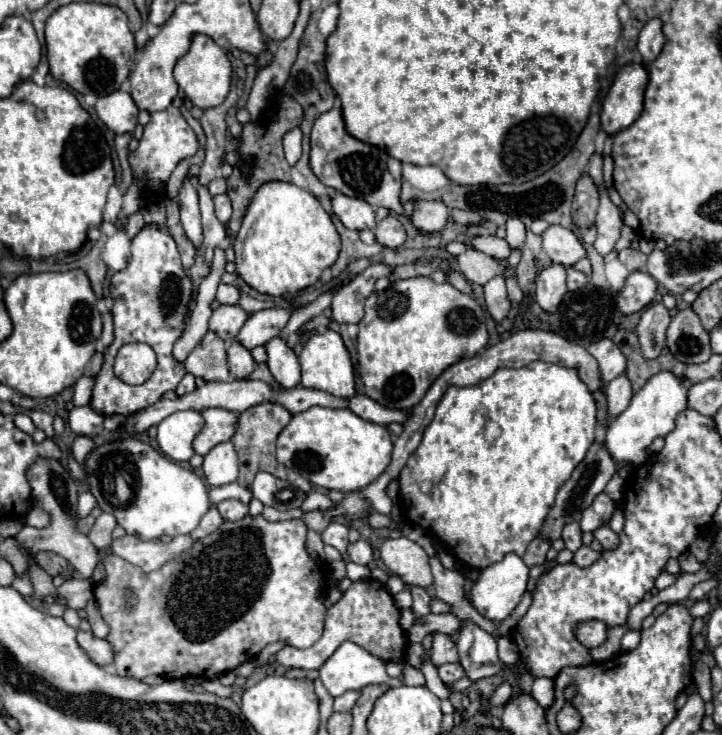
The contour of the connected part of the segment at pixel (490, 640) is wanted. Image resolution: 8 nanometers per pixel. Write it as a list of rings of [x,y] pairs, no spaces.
[[[472,620],[464,622],[456,646],[460,654],[460,664],[470,680],[492,676],[504,668],[504,664],[498,660],[496,638],[476,626]]]

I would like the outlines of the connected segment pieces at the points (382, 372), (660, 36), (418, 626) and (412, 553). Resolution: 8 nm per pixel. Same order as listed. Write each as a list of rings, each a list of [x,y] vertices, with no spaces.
[[[414,276],[408,280],[396,280],[384,292],[374,292],[366,300],[366,316],[358,324],[358,372],[366,388],[366,396],[376,400],[386,408],[410,410],[414,408],[432,382],[456,360],[478,354],[488,344],[486,332],[486,312],[470,296],[456,290],[452,284],[436,284],[428,276]]]
[[[660,18],[648,20],[648,24],[642,28],[638,38],[638,52],[642,54],[642,62],[644,64],[652,62],[660,54],[664,42],[666,42],[666,36],[662,32],[662,20]]]
[[[428,614],[420,616],[414,626],[410,628],[410,642],[422,642],[426,634],[444,632],[444,634],[456,634],[460,630],[462,622],[456,614]]]
[[[406,536],[388,538],[380,548],[380,556],[388,570],[400,576],[404,584],[428,588],[434,582],[426,550]]]

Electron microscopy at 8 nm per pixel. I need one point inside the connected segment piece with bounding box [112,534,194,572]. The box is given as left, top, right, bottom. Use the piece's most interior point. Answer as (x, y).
(147, 555)

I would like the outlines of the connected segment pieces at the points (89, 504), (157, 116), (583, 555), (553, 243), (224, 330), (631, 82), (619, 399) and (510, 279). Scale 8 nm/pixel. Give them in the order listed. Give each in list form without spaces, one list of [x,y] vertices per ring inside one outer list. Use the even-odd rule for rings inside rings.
[[[82,492],[78,498],[78,518],[88,516],[88,512],[92,512],[92,508],[96,506],[96,500],[90,492]]]
[[[170,104],[166,110],[150,114],[150,122],[144,126],[144,134],[138,142],[138,148],[134,154],[130,154],[130,166],[134,170],[134,176],[146,174],[148,180],[166,182],[172,170],[176,168],[176,164],[184,158],[194,156],[196,150],[198,150],[198,142],[194,130],[184,120],[180,108]]]
[[[580,546],[576,552],[574,552],[574,564],[580,566],[580,568],[586,568],[590,564],[594,564],[598,560],[600,552],[594,552],[590,546]]]
[[[558,224],[550,226],[544,234],[542,234],[542,246],[544,252],[550,256],[550,260],[560,262],[564,266],[572,266],[578,260],[586,258],[586,248],[582,244],[582,240],[572,232],[566,230]]]
[[[218,306],[210,318],[210,330],[218,338],[224,338],[224,342],[230,342],[238,336],[238,332],[244,326],[244,322],[248,320],[248,316],[250,314],[246,310],[242,310],[240,306]]]
[[[630,62],[616,74],[602,106],[602,128],[608,134],[616,134],[640,116],[646,84],[648,70],[642,62]]]
[[[620,374],[618,378],[614,378],[608,388],[606,388],[606,398],[608,398],[608,414],[610,418],[616,418],[620,412],[626,410],[626,406],[630,404],[634,390],[632,390],[632,382],[628,380],[626,374]]]
[[[506,276],[506,288],[508,288],[510,300],[516,302],[516,304],[520,304],[520,300],[522,300],[522,290],[520,290],[520,286],[518,286],[518,282],[516,282],[514,276]]]

